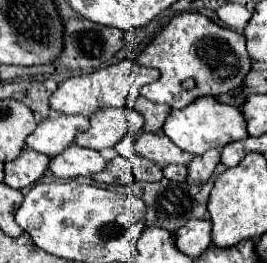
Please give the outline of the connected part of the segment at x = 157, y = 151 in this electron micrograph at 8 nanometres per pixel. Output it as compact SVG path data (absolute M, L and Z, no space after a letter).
M141 133L131 149L129 149L129 135L127 135L115 145L115 151L121 155L127 155L127 157L129 155L147 157L161 167L171 165L171 163L189 165L193 159L191 153L181 151L167 135L153 135L153 133Z

